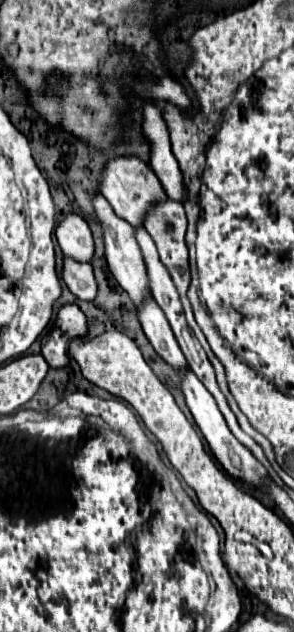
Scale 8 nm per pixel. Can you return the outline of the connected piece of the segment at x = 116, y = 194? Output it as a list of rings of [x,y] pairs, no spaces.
[[[114,157],[100,169],[100,193],[108,199],[114,213],[122,219],[126,219],[130,225],[142,225],[144,213],[154,201],[164,201],[166,193],[152,171],[148,163],[144,163],[140,157]]]

